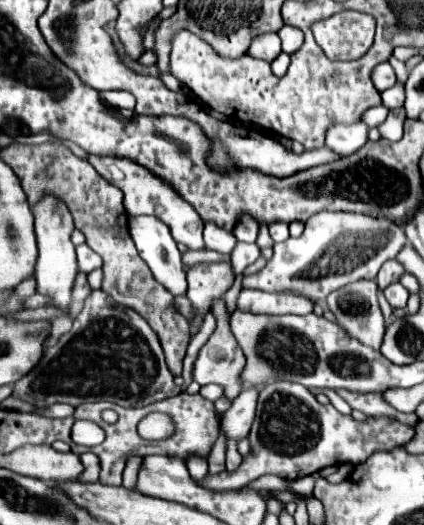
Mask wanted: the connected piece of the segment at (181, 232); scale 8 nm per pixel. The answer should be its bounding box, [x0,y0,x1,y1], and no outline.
[86,154,204,250]

